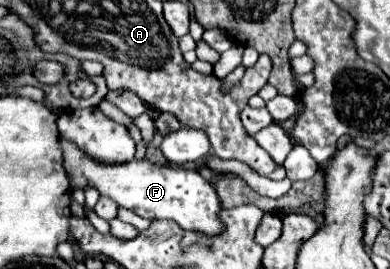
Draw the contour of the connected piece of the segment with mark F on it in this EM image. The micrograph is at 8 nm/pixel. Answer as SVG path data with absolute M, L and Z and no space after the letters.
M60 141L64 151L64 167L68 175L72 177L72 187L86 187L88 183L96 185L96 189L102 195L108 195L118 203L118 207L126 207L136 211L140 217L146 219L174 219L180 227L202 231L202 233L220 233L222 223L218 221L220 213L220 199L216 195L216 189L200 177L194 169L182 169L182 167L166 167L166 165L154 165L148 159L132 159L124 165L106 165L98 163L92 157L88 157L84 151L80 151L70 141Z

